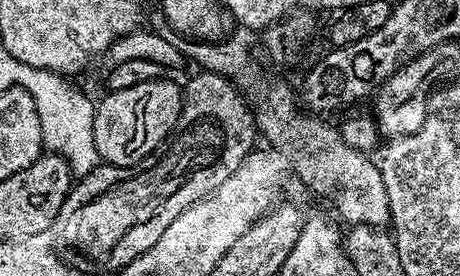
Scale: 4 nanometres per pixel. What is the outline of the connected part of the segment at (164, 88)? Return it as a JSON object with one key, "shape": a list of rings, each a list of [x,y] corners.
{"shape":[[[147,80],[126,90],[109,91],[104,101],[96,104],[94,146],[105,164],[128,168],[146,158],[172,133],[184,105],[181,85],[172,80]]]}

